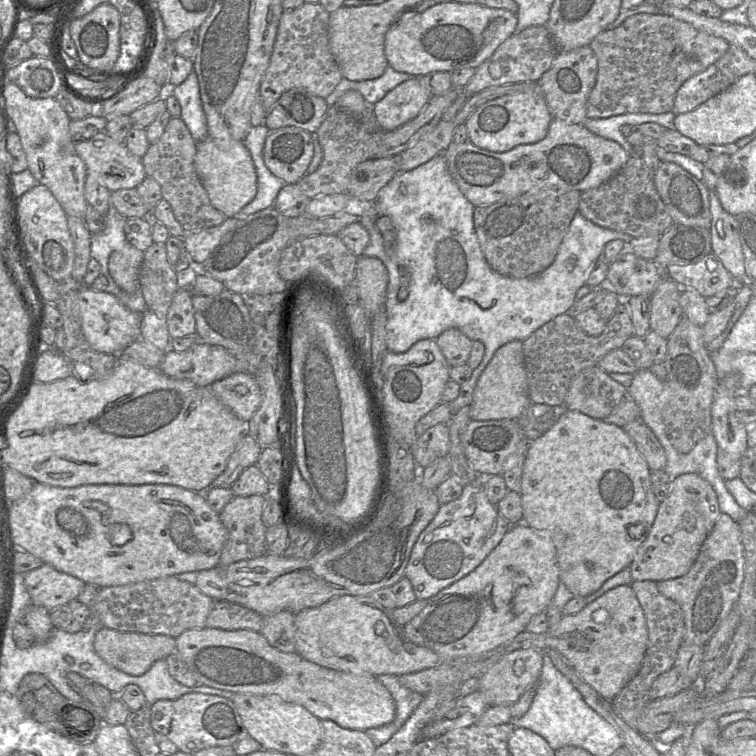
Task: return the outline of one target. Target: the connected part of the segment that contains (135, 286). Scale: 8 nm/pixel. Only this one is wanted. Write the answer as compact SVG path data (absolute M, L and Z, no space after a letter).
M131 244L111 254L108 263L109 272L121 290L134 293L140 288L140 269L143 259L144 252Z

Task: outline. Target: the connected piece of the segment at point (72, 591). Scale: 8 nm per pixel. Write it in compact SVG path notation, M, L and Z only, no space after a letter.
M47 564L24 574L24 584L32 603L49 612L76 600L86 585L82 580Z

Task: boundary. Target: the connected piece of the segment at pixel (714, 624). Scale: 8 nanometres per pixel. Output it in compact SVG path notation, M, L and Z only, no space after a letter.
M720 513L712 530L704 540L689 571L683 576L657 582L657 588L665 597L675 601L681 608L685 632L683 645L705 646L715 634L721 622L736 607L744 579L744 550L738 522L729 515Z

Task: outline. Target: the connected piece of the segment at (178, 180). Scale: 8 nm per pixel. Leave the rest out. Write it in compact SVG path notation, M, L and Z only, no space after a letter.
M171 117L162 136L150 144L142 158L146 177L151 177L159 183L163 199L170 204L176 220L186 233L219 226L226 219L212 206L198 177L195 168L196 151L197 142L184 121L180 117Z

